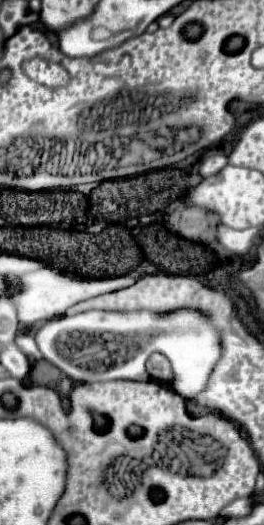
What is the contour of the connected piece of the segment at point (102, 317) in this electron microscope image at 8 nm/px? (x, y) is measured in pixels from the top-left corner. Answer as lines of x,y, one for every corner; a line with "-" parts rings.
179,308
173,312
151,312
151,310
133,310
133,312
109,312
109,310
89,310
75,316
61,316
57,320
45,322
35,334
35,342
45,360
55,364
67,378
77,384
105,382
105,380
149,380
145,362
151,354
159,352
167,356
173,368
171,388
183,398
193,400
209,384
211,372
221,360
221,340
211,320
197,308

